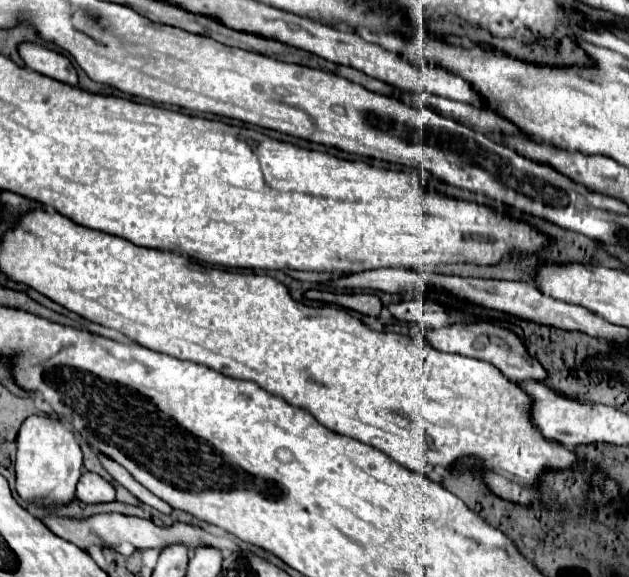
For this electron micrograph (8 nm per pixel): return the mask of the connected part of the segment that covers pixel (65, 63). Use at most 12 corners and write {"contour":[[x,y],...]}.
{"contour":[[22,41],[18,53],[26,67],[56,81],[78,83],[66,55]]}

